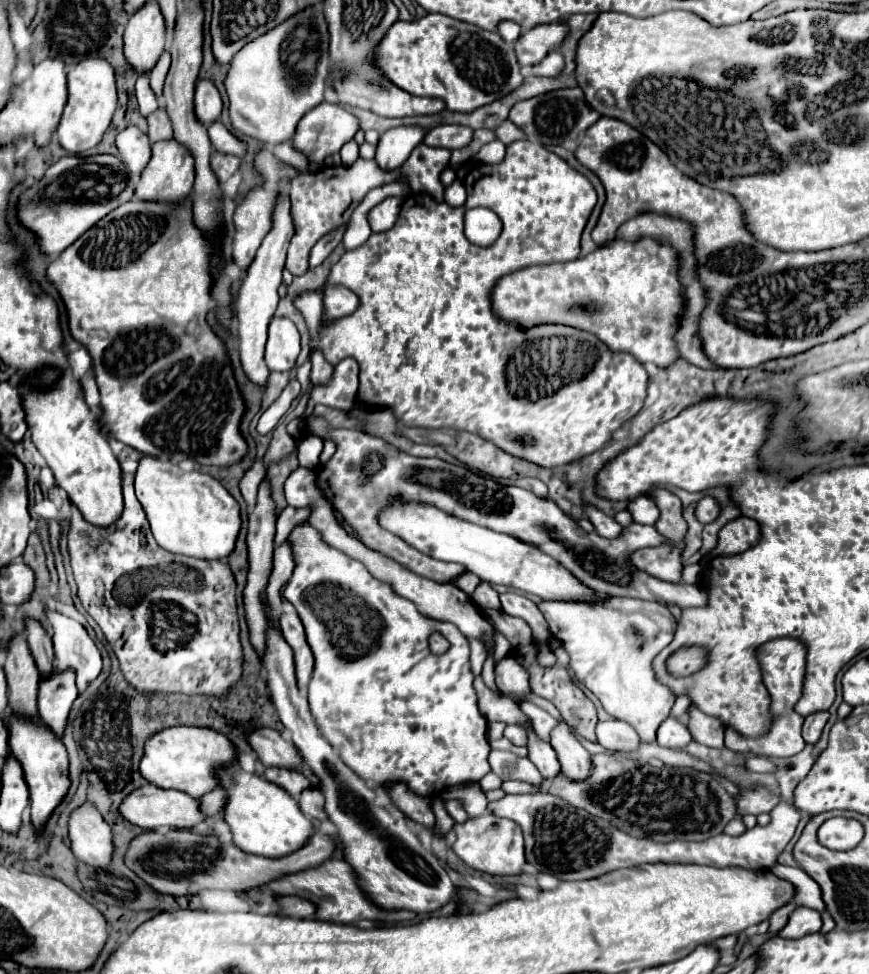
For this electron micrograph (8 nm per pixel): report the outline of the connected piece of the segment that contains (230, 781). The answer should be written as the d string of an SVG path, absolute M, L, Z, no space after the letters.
M240 765L222 769L218 777L228 793L224 819L232 829L236 847L252 855L280 859L302 849L308 843L314 829L312 821L300 811L298 801L286 791L278 789L274 783L268 783L264 777L242 771Z

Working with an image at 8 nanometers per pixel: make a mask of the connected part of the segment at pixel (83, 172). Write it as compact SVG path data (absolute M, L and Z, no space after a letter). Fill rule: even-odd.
M68 155L56 161L34 187L24 191L18 201L18 219L30 231L38 233L40 247L48 255L58 255L70 247L96 221L106 217L118 205L134 197L134 183L126 163L114 155Z

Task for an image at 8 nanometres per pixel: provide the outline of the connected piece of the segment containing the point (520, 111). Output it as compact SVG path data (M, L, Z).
M578 87L536 95L532 99L518 101L512 107L512 123L516 127L520 127L524 133L528 133L528 137L532 137L532 141L540 141L542 145L558 145L566 139L576 141L598 117L600 117L600 113L594 111L592 107L588 107L588 103L584 101L584 93Z

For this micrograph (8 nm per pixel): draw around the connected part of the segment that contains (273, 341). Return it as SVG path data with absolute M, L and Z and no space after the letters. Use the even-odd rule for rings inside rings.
M272 317L266 343L266 365L272 371L286 371L296 365L300 353L300 333L286 317Z

